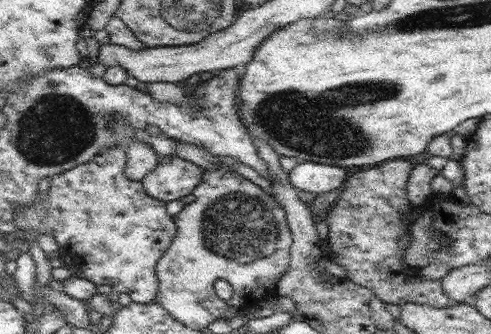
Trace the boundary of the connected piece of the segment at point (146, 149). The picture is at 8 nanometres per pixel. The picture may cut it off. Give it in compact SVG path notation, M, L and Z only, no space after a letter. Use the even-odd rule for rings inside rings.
M132 142L126 149L124 173L127 178L141 181L157 164L159 156L148 142Z

